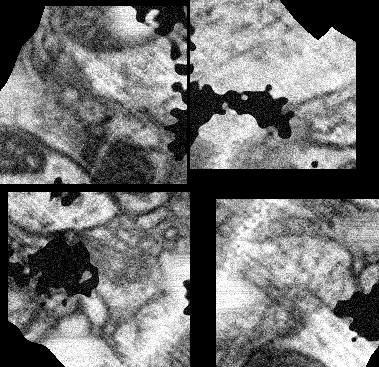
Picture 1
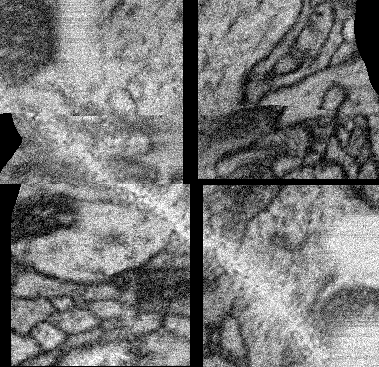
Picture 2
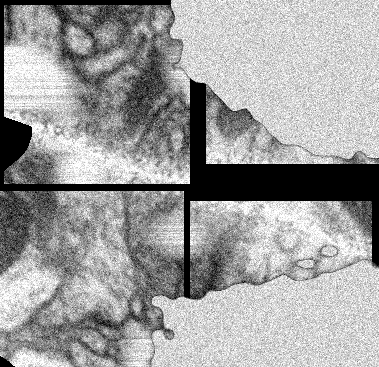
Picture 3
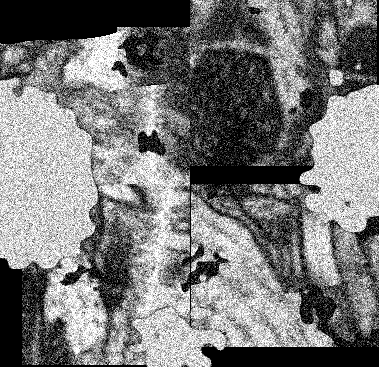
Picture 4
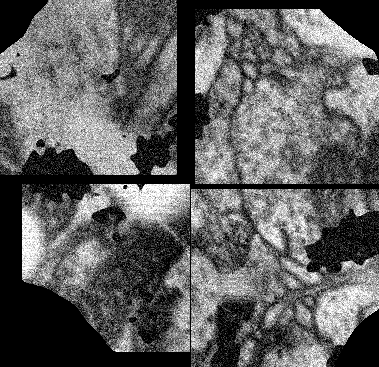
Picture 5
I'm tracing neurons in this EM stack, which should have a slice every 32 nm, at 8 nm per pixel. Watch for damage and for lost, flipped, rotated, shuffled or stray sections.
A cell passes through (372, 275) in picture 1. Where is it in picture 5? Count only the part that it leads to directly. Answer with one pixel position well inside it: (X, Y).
(280, 57)

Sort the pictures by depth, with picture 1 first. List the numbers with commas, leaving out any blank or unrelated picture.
1, 2, 3, 4, 5

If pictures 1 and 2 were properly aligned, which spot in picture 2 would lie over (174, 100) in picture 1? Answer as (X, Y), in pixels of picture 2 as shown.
(113, 95)

